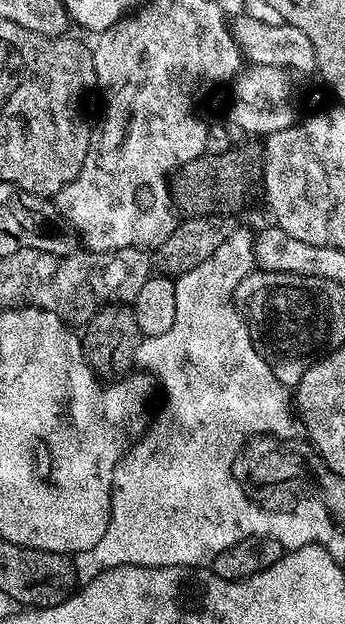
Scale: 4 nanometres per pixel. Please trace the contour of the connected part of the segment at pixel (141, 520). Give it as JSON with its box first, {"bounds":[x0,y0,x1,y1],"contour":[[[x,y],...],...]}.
{"bounds":[73,234,295,586],"contour":[[[236,234],[225,238],[221,246],[217,246],[215,253],[209,258],[205,258],[197,266],[190,268],[174,281],[176,288],[177,312],[174,315],[173,326],[165,334],[156,337],[140,339],[139,349],[135,355],[135,364],[140,369],[146,370],[155,377],[156,381],[167,391],[167,405],[163,408],[163,413],[159,416],[159,421],[152,423],[143,433],[141,439],[131,446],[125,455],[117,462],[116,469],[111,474],[111,521],[97,546],[93,546],[88,552],[76,552],[73,556],[73,569],[75,574],[75,584],[82,586],[93,582],[103,572],[108,572],[111,568],[121,566],[141,566],[142,568],[160,568],[161,566],[181,566],[182,568],[198,568],[210,565],[221,550],[229,550],[237,542],[247,538],[247,532],[269,532],[271,533],[271,520],[263,516],[263,512],[247,504],[247,499],[241,494],[241,488],[237,484],[233,474],[234,459],[239,456],[242,447],[246,443],[247,437],[255,432],[287,432],[291,428],[291,422],[295,418],[293,415],[293,396],[289,391],[288,385],[281,382],[280,377],[269,370],[269,366],[257,354],[257,350],[251,341],[249,330],[245,322],[239,316],[235,308],[235,291],[237,286],[250,272],[256,267],[255,262],[255,236],[242,236]]]}

